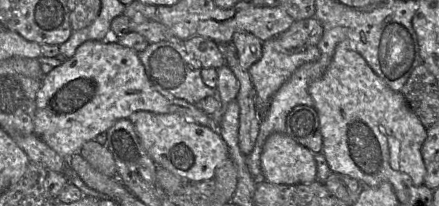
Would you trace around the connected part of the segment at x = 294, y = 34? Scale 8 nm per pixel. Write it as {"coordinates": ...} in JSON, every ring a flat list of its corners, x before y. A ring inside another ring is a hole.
{"coordinates":[[317,17,294,21,290,28,274,38,278,51,294,54,309,46,317,46,323,35,323,26]]}

